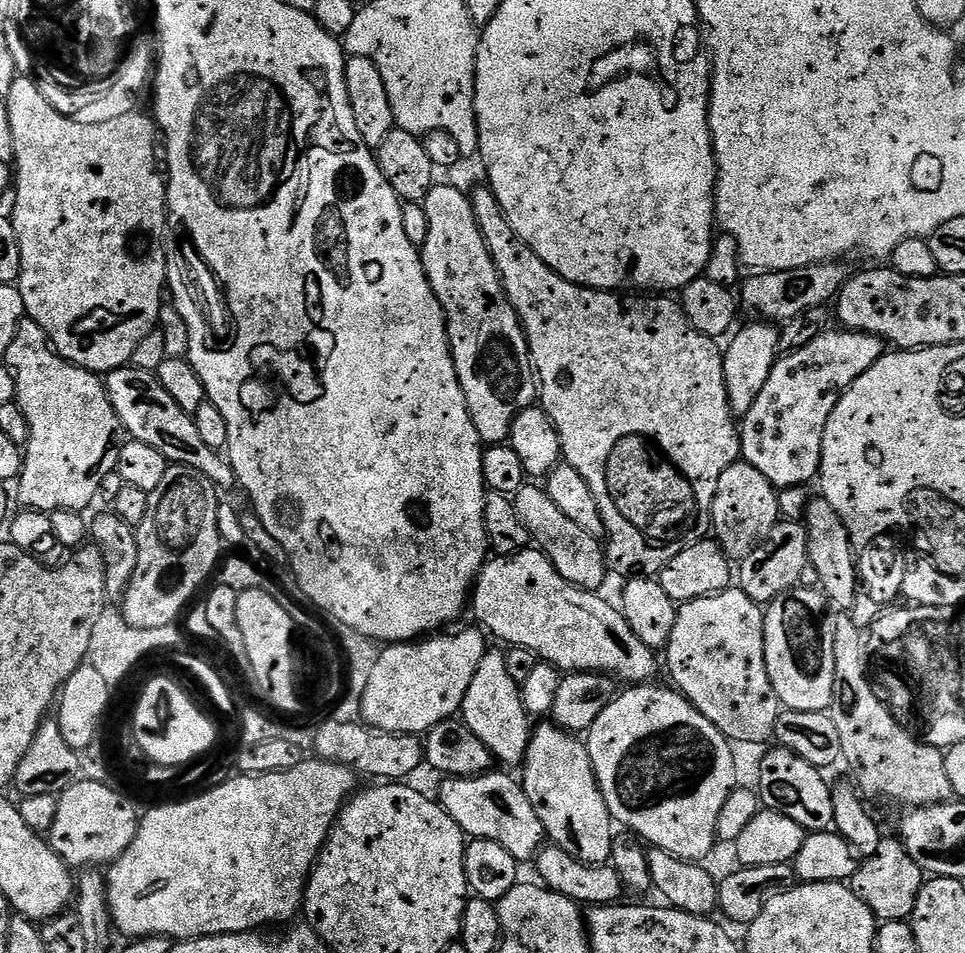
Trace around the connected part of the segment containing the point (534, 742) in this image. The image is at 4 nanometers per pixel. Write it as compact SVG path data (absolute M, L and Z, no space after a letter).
M555 722L537 723L531 729L522 770L524 793L534 806L534 814L542 818L547 839L584 864L608 864L614 821L596 781L587 743Z

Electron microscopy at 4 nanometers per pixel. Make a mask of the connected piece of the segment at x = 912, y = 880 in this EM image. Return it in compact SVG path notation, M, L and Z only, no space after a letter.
M884 838L881 839L878 850L874 850L874 854L859 861L856 873L850 881L850 887L854 895L868 904L868 909L875 914L877 921L907 921L918 902L918 894L924 883L926 883L926 873L904 849L904 843L899 838L892 840Z

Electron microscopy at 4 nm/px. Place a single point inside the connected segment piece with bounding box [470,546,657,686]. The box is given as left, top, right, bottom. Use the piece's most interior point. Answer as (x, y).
(521, 598)

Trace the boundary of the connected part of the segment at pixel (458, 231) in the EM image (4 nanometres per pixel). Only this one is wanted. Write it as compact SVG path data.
M436 182L422 203L426 222L430 222L430 234L426 234L422 249L424 269L448 320L448 341L474 430L478 430L485 445L503 444L514 418L538 400L538 381L524 326L504 292L474 218L469 193L452 184Z

